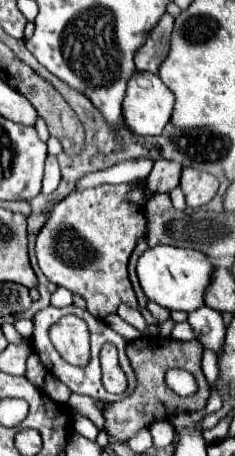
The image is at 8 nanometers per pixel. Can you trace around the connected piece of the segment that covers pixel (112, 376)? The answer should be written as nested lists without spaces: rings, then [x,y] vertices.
[[[105,344],[101,348],[101,368],[103,368],[103,384],[109,393],[123,394],[128,387],[125,372],[119,366],[117,348]]]

